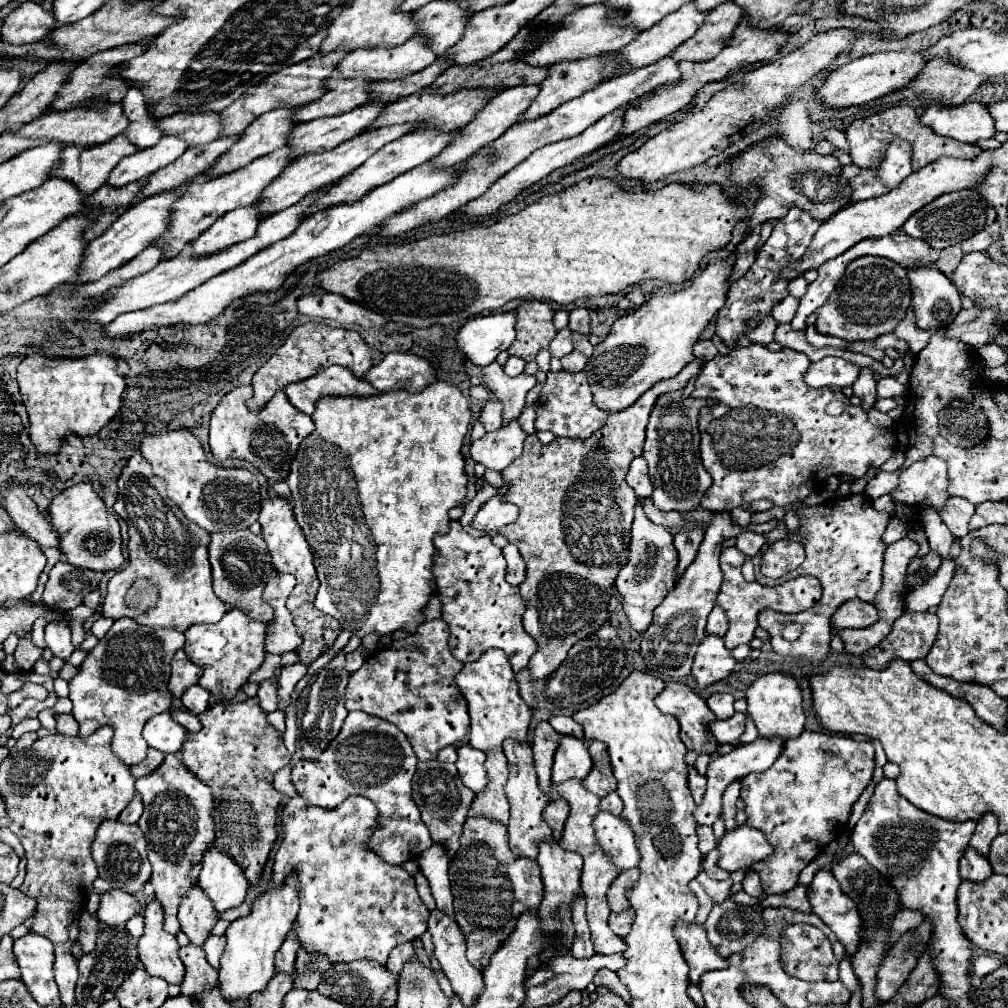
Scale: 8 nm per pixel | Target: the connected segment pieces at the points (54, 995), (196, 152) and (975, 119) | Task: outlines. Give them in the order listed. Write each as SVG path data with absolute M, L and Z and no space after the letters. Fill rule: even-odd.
M27 933L15 941L13 951L21 969L21 979L33 999L41 1007L61 1007L59 991L53 979L53 943L37 933Z
M239 135L219 137L213 143L187 149L185 155L181 155L181 159L173 161L171 165L163 167L147 177L147 183L143 183L141 195L137 197L137 203L147 197L153 197L153 195L173 191L173 187L177 189L181 183L195 179L197 175L207 171L219 159L219 155L225 153L237 139L239 139Z
M963 103L959 107L931 105L923 111L921 123L931 127L937 135L971 145L979 139L991 139L997 133L993 117L981 103Z

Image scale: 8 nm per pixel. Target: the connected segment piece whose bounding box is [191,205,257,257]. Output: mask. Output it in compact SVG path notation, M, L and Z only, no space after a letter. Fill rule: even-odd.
M239 207L223 215L219 221L213 223L205 233L199 235L191 243L191 255L193 257L205 257L219 253L235 243L247 241L257 231L257 209L251 207Z

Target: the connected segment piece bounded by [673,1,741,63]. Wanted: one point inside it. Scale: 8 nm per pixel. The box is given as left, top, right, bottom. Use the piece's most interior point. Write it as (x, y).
(711, 37)

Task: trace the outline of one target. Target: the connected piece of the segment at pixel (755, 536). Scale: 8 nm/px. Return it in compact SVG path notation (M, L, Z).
M747 531L747 533L741 533L741 535L737 537L737 549L743 551L745 555L749 555L749 557L757 555L759 549L763 547L763 543L765 543L765 537L763 537L761 533L751 533L751 531Z

